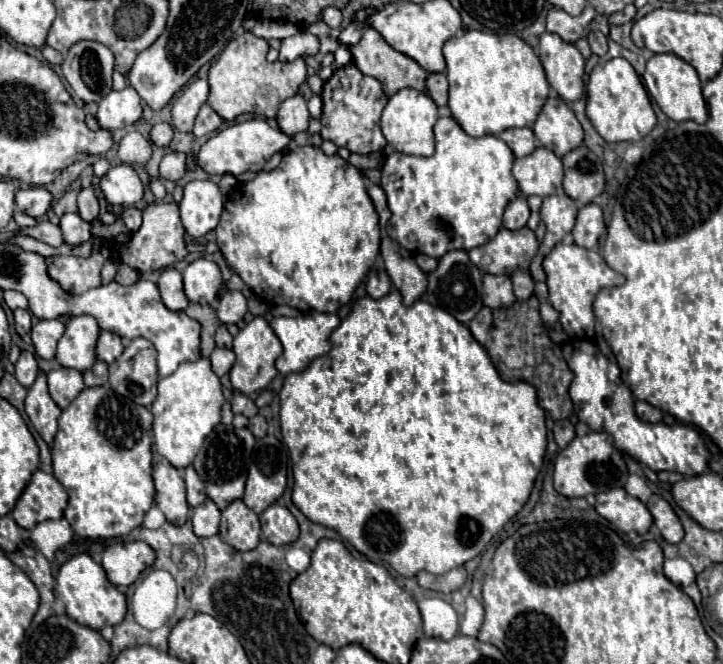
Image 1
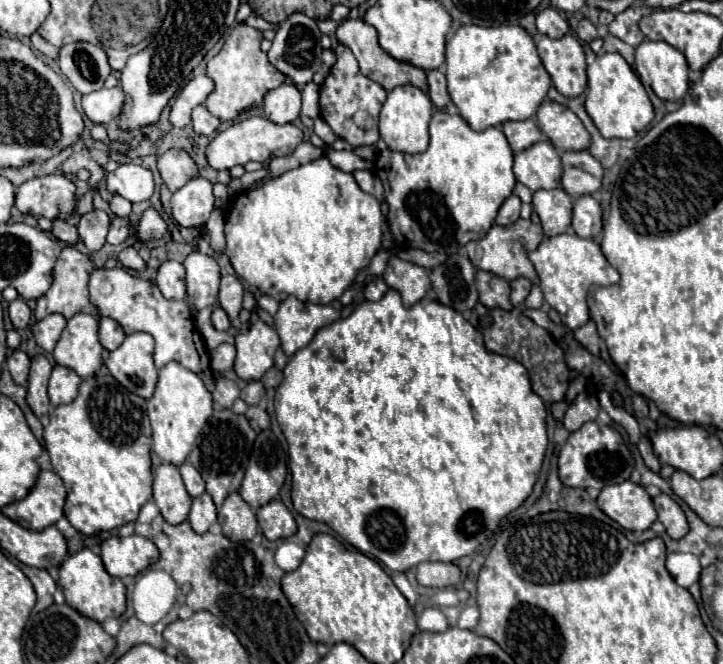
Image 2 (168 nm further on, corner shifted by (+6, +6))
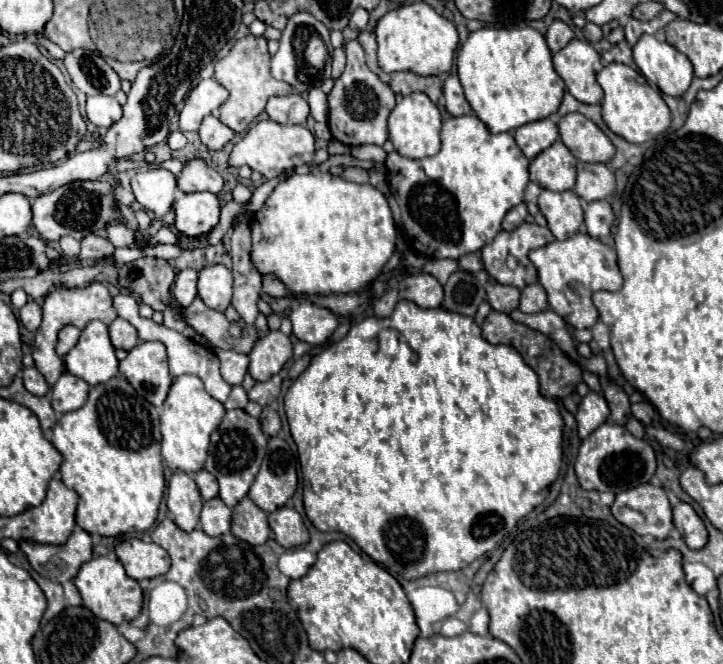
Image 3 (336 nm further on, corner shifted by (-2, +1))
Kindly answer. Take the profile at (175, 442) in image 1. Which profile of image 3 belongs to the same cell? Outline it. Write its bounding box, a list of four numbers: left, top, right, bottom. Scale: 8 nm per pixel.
[160,375,224,473]

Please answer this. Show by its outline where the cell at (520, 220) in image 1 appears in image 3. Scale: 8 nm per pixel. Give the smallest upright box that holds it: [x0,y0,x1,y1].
[502,203,528,231]

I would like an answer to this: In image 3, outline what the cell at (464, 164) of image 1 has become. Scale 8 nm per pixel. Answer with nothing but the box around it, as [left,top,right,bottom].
[386,115,530,259]

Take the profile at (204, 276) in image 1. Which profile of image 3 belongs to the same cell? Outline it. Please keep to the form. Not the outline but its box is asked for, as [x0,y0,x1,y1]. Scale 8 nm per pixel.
[198,263,232,311]

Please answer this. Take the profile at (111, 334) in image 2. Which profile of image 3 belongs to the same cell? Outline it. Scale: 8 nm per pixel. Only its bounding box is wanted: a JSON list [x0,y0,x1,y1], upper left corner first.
[108,317,138,351]

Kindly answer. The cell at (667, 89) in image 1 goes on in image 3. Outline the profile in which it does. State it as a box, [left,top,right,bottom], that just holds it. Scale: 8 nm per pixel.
[632,35,694,97]

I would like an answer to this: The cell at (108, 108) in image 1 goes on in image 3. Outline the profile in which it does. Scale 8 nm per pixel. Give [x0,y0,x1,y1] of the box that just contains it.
[86,95,122,129]

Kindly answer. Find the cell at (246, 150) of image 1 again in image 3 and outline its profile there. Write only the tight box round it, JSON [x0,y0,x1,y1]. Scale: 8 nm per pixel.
[228,121,314,179]

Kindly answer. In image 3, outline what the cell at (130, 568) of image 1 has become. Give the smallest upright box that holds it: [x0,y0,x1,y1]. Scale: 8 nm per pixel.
[116,539,170,581]

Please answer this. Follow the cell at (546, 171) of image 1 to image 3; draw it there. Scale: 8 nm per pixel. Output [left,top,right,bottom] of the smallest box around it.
[530,141,576,191]

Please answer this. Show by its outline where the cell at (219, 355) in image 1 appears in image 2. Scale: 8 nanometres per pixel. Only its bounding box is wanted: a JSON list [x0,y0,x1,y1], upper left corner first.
[210,344,236,372]

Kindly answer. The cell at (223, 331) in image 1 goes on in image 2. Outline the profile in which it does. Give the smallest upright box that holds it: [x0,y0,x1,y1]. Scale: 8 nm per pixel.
[212,306,230,330]

